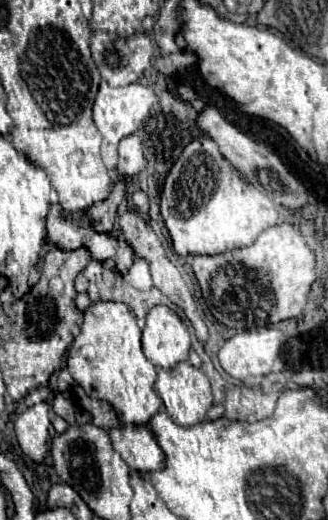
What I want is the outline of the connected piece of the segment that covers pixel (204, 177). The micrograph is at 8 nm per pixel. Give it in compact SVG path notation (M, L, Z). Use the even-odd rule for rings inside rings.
M208 136L192 140L166 176L162 190L162 218L180 256L220 254L250 246L260 232L278 224L278 210L266 194L254 188L218 152Z

